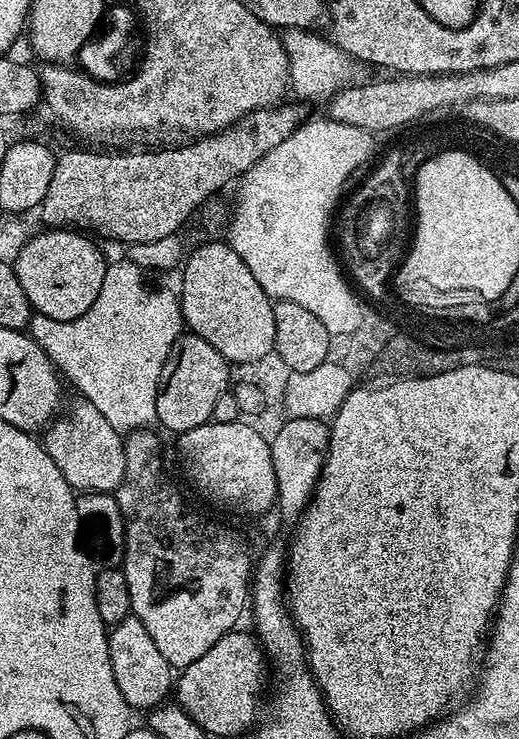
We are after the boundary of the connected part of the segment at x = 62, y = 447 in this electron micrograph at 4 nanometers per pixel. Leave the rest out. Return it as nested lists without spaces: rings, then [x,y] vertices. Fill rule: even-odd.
[[[80,398],[77,401],[68,416],[61,415],[43,429],[42,443],[46,454],[54,458],[54,466],[62,470],[62,478],[66,478],[68,485],[77,493],[115,493],[126,474],[125,437],[116,432],[88,400]]]

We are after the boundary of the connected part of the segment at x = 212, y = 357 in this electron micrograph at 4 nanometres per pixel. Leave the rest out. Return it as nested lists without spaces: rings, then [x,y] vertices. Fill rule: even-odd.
[[[185,331],[174,342],[173,348],[166,358],[166,366],[162,366],[162,378],[158,382],[158,394],[156,395],[156,419],[159,427],[169,428],[173,434],[189,432],[198,426],[209,423],[214,414],[214,405],[218,403],[218,397],[223,392],[229,391],[228,376],[230,380],[230,365],[206,338],[196,336],[194,333]]]

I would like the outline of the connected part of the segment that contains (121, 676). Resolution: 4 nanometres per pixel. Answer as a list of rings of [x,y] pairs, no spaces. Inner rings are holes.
[[[134,615],[122,618],[122,622],[111,625],[108,634],[110,646],[110,666],[114,666],[114,682],[118,682],[118,690],[122,690],[122,698],[126,698],[133,710],[151,710],[159,708],[169,699],[174,688],[174,669],[162,658],[154,638],[142,626],[140,619]]]

